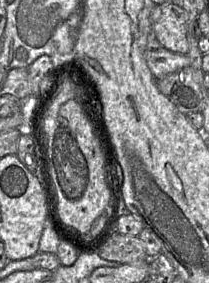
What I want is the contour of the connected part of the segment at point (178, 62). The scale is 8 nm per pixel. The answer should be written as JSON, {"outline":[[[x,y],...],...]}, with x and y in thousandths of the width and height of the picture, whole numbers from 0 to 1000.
{"outline":[[[732,102],[694,166],[689,205],[737,276],[775,276],[909,233],[909,208],[890,191],[828,187],[770,163],[732,120]]]}

